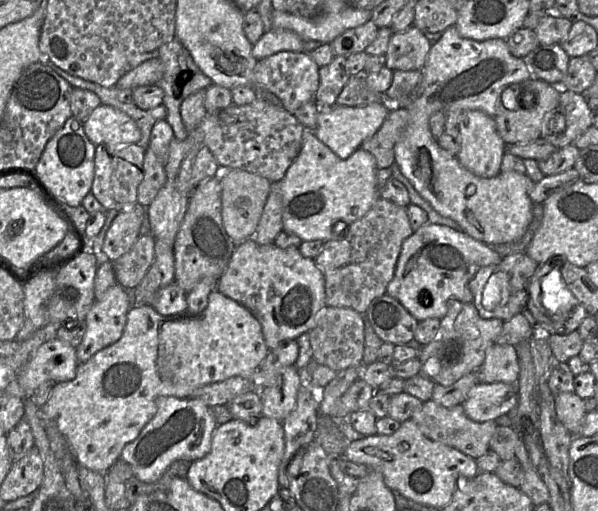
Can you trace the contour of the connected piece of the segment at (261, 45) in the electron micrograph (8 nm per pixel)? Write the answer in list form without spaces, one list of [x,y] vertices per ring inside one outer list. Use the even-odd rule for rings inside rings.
[[[272,29],[252,46],[252,54],[259,61],[280,51],[303,52],[304,43],[293,31]]]

